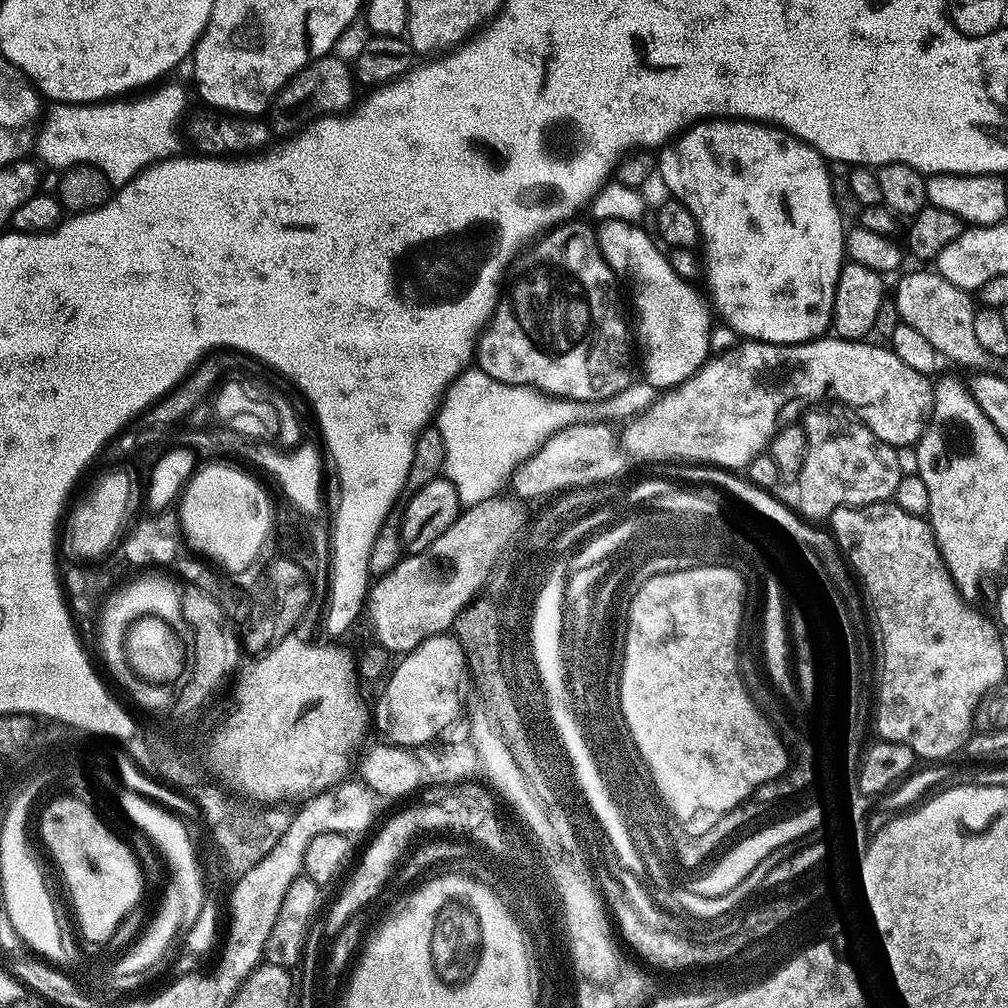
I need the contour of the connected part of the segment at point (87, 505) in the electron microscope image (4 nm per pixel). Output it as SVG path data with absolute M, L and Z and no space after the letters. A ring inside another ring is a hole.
M116 468L113 472L108 472L105 476L100 476L96 480L96 485L77 502L67 509L66 519L62 524L62 548L69 552L80 562L100 562L100 559L111 550L112 547L119 545L124 540L130 525L137 519L136 511L142 506L142 484L135 480L128 472Z

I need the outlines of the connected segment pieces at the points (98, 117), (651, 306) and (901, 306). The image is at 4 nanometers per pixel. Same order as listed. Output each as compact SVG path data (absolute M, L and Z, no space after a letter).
M161 83L152 90L157 92L149 91L131 98L113 98L95 104L57 103L49 112L47 109L42 129L36 137L35 155L40 155L52 170L67 170L78 164L92 164L102 170L104 177L113 186L126 184L145 169L158 165L163 160L171 160L181 151L180 123L183 122L184 111L188 108L188 92L180 84L168 83Z
M605 220L599 225L597 236L605 262L623 283L625 280L632 287L632 304L636 307L634 336L639 351L644 351L643 379L657 390L667 390L691 378L709 359L708 308L692 289L695 287L671 268L667 255L660 253L661 245L640 227L644 226Z
M935 270L906 272L899 277L901 280L897 282L894 293L901 321L914 326L918 334L923 334L937 350L942 350L942 354L946 354L949 362L976 364L972 366L987 365L984 363L989 363L990 357L986 350L982 350L982 346L978 346L978 338L970 322L970 313L974 308L973 297L964 289L954 286L954 282L942 278Z

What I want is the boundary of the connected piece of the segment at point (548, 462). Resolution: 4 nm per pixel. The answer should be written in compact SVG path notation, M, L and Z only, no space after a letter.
M575 422L552 433L512 474L516 477L519 491L532 495L548 492L551 488L560 487L560 484L583 483L612 475L620 461L620 452L617 452L615 441L607 429L591 427L587 422Z

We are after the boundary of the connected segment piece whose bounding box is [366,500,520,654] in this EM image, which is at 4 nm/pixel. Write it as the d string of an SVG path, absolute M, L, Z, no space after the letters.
M483 500L473 508L464 508L454 523L426 550L405 555L384 576L375 577L371 581L366 599L366 616L372 619L372 632L376 635L375 643L388 649L392 654L403 654L414 650L422 642L439 637L453 627L456 616L471 603L482 586L484 568L497 556L500 544L508 540L508 532L516 528L516 520L520 520L520 512L512 508L512 504L493 504L491 500Z

